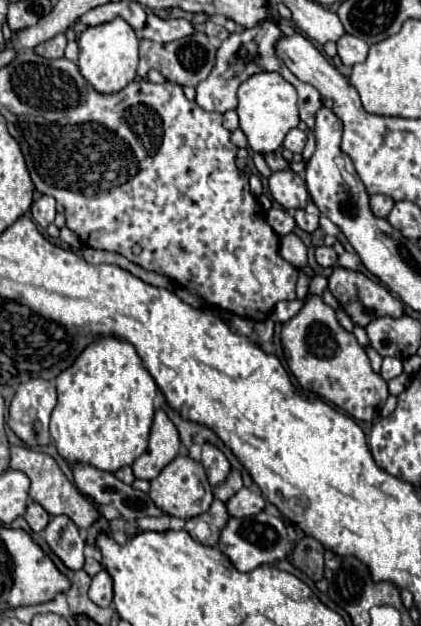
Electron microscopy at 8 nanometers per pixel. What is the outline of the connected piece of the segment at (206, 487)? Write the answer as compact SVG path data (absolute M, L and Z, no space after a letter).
M178 455L172 463L168 463L162 469L162 473L150 481L150 493L148 495L164 513L168 513L172 517L180 517L180 519L192 519L192 517L202 515L204 511L208 511L208 507L214 501L214 491L206 479L204 467L188 455L184 455L184 457Z

